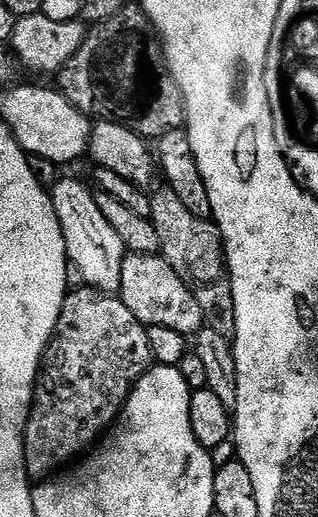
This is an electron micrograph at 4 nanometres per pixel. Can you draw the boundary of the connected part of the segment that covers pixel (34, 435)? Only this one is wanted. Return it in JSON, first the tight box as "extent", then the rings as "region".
{"extent":[25,285,154,480],"region":[[[82,285],[80,289],[70,289],[65,295],[65,303],[59,312],[59,324],[55,324],[55,332],[51,336],[49,347],[45,349],[45,354],[41,358],[41,368],[37,372],[37,385],[33,388],[33,404],[29,407],[29,419],[25,425],[25,470],[33,480],[44,480],[56,475],[78,456],[84,455],[118,421],[134,384],[149,371],[150,366],[154,365],[151,344],[147,344],[147,328],[139,320],[135,320],[131,308],[127,308],[127,304],[123,304],[120,297],[104,294],[101,290],[93,290],[87,285]]]}

